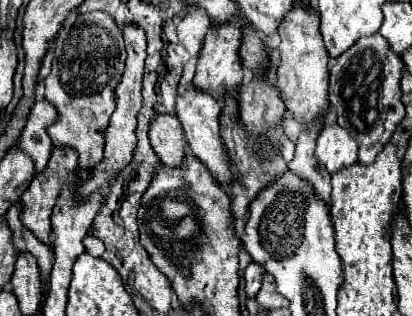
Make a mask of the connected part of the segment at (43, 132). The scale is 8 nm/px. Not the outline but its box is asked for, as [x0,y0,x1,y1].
[16,100,56,174]

